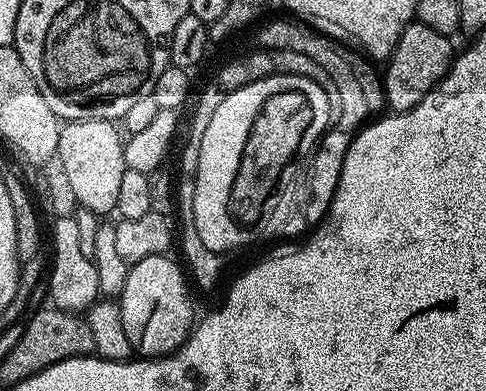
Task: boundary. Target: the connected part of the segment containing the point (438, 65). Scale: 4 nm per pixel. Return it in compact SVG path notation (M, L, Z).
M418 20L409 22L402 32L392 57L387 59L385 70L382 70L382 85L384 101L393 111L403 112L413 110L432 89L443 80L452 64L454 49L449 35L434 32L426 24Z

